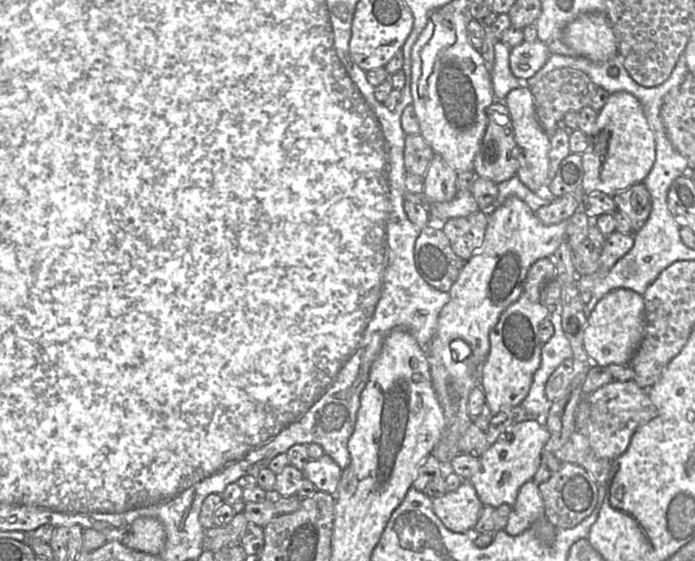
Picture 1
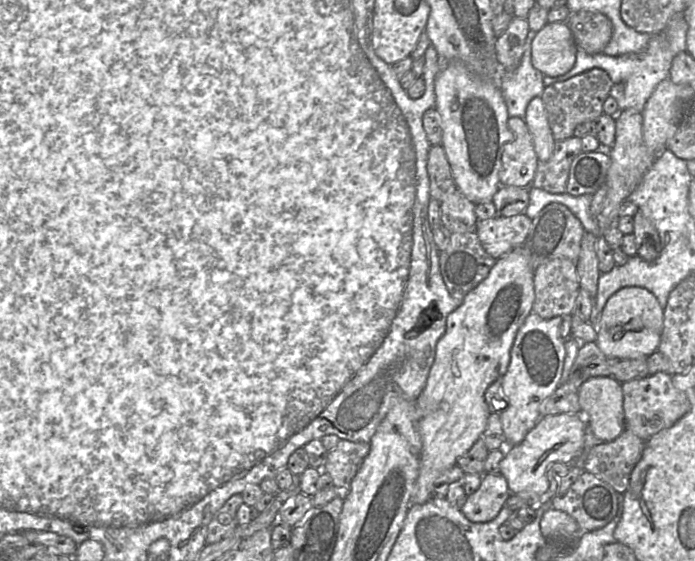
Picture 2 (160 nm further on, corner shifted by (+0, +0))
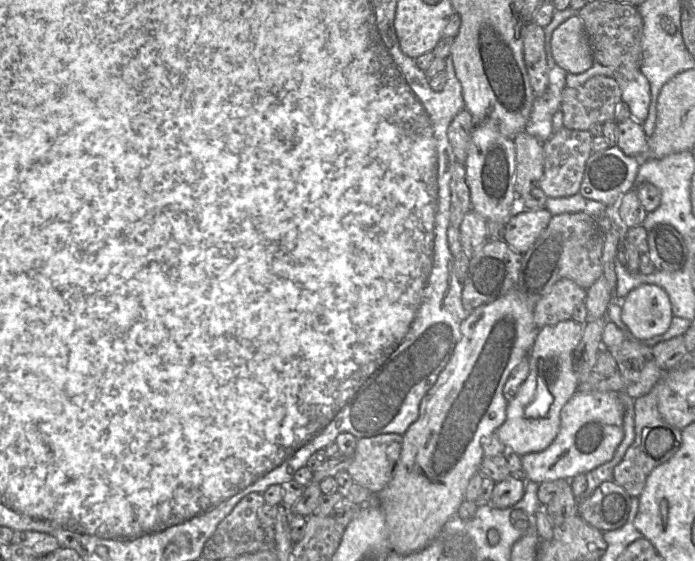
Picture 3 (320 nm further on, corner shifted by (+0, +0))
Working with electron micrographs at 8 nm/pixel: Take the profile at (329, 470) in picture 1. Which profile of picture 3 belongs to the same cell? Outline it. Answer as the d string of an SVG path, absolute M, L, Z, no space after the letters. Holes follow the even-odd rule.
M396 433L358 439L346 471L355 483L379 493L392 479L402 444L403 435Z

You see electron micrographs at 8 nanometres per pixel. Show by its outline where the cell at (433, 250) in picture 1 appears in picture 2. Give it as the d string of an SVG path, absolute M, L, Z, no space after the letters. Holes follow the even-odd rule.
M475 231L451 233L448 246L439 252L440 273L451 297L462 303L496 260L485 251Z

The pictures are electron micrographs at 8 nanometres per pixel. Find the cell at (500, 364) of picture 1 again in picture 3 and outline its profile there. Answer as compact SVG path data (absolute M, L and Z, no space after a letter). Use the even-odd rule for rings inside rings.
M571 319L539 328L528 354L529 373L516 396L508 402L506 420L497 430L506 448L519 456L545 449L557 436L564 405L578 390L573 352L583 335L583 323Z

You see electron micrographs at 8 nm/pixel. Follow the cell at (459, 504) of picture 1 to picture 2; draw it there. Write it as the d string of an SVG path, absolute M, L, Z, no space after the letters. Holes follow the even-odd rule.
M484 474L478 490L467 496L460 511L471 522L490 522L499 514L510 495L507 481L502 474Z

